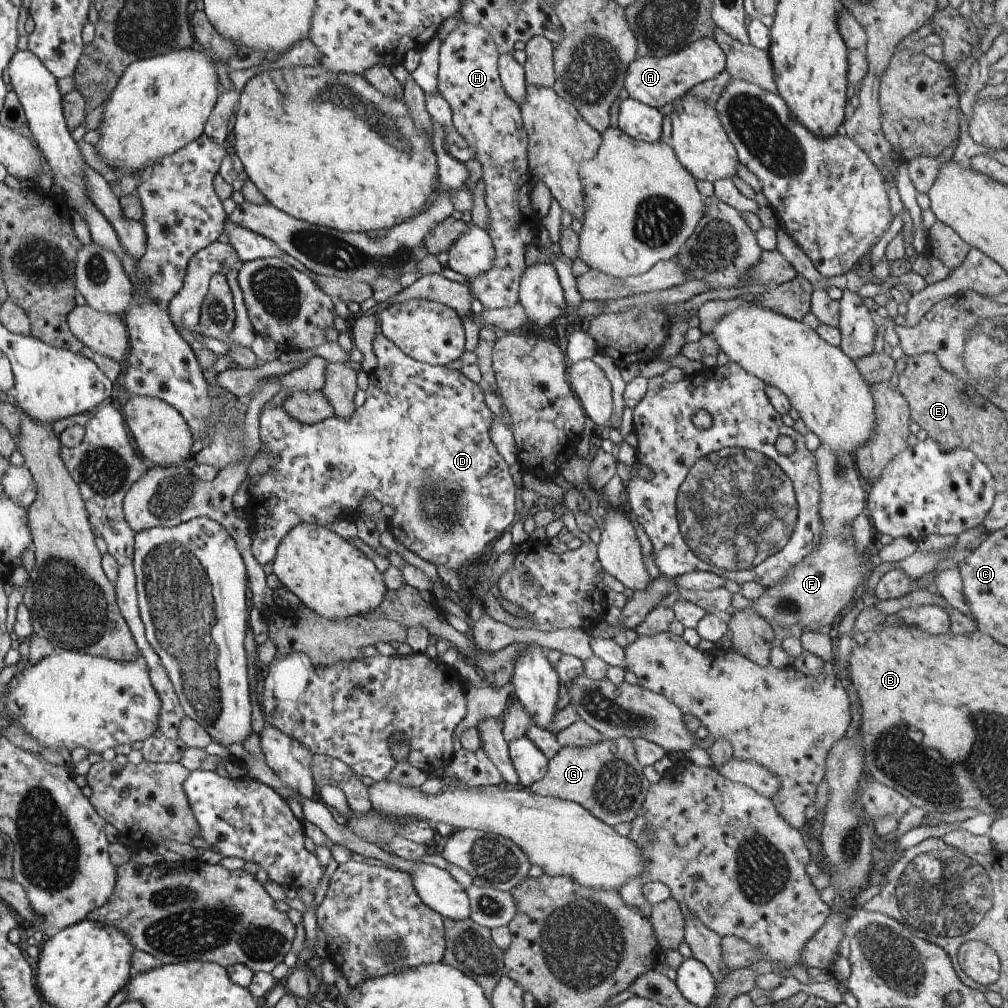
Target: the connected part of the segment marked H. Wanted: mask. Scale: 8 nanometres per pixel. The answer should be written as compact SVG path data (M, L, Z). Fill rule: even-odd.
M460 8L455 16L459 20L456 30L448 34L439 48L439 69L437 72L437 90L449 102L453 127L467 140L473 148L475 158L480 161L485 180L485 203L489 210L488 234L495 248L493 267L484 274L467 281L484 309L509 309L519 302L519 284L521 274L527 266L525 261L526 246L534 242L534 232L542 224L538 214L531 208L528 196L531 196L533 173L529 167L529 136L523 123L521 108L506 94L498 72L499 59L491 34L482 26L468 25L460 16Z

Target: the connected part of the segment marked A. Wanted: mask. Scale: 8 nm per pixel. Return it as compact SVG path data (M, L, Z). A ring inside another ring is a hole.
M713 37L691 42L686 48L666 56L645 56L634 59L626 71L623 82L630 99L636 99L659 109L667 102L684 97L691 88L717 77L725 69L725 54Z

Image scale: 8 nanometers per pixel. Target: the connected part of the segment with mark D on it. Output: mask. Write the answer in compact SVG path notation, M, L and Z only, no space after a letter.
M383 333L375 334L372 346L378 365L368 373L370 382L365 390L366 399L364 404L357 408L357 412L350 419L346 420L332 416L320 422L306 425L305 423L298 422L297 419L293 419L283 409L283 406L274 407L266 403L266 407L262 408L260 415L260 438L261 442L267 446L267 451L271 454L271 457L275 460L275 465L265 475L256 480L256 485L251 486L249 501L243 508L245 516L250 518L248 524L251 532L251 549L254 558L261 565L274 560L282 540L296 526L302 523L310 523L330 528L334 522L344 519L351 521L353 520L351 511L359 510L359 504L365 497L375 498L382 505L389 504L395 508L394 515L388 518L388 530L398 542L424 560L428 560L428 562L432 562L436 566L444 565L456 571L460 566L472 564L472 560L480 558L482 550L490 548L490 544L498 536L501 536L513 521L516 521L518 516L516 511L517 487L510 476L509 464L500 456L500 453L491 441L489 430L493 414L488 409L486 403L484 403L482 385L472 382L458 369L442 365L431 365L430 363L423 363L406 356Z

